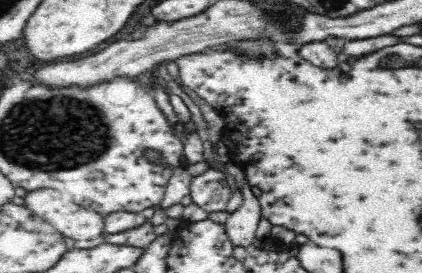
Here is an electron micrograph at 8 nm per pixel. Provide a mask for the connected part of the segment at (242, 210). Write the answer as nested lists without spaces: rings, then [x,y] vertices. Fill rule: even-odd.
[[[245,180],[243,183],[243,205],[237,211],[230,213],[223,225],[228,238],[234,247],[249,248],[256,239],[256,229],[261,221],[260,202],[251,192],[251,185]]]

